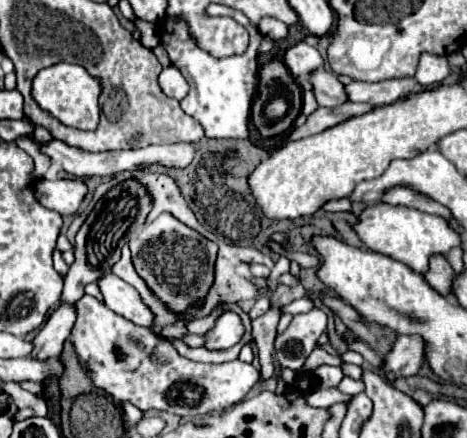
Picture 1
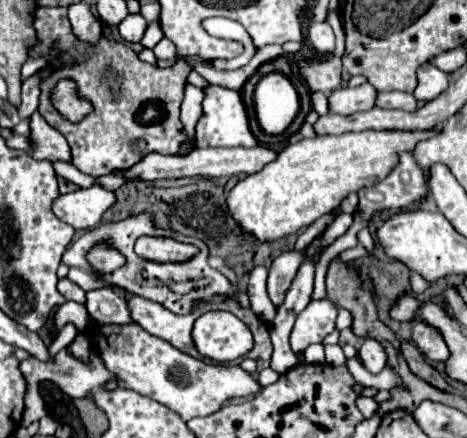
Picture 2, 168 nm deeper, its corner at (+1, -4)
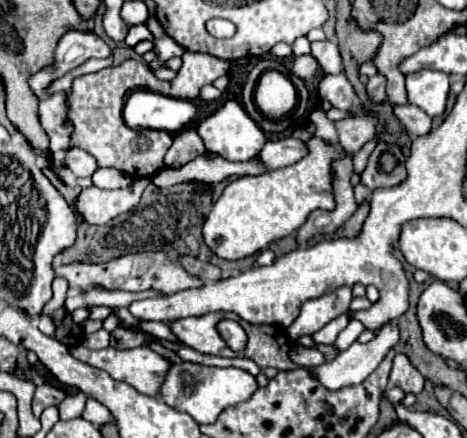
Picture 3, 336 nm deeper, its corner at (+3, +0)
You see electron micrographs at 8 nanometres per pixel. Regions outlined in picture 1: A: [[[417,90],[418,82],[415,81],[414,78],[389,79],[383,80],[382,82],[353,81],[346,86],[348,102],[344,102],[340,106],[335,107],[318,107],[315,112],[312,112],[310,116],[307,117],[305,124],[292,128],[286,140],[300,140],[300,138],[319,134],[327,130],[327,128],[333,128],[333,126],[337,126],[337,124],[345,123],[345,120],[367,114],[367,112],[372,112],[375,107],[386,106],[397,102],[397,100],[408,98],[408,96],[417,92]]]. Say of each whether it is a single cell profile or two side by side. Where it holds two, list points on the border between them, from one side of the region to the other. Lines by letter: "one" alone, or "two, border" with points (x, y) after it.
A: two, border (348, 101), (372, 103), (376, 106)

